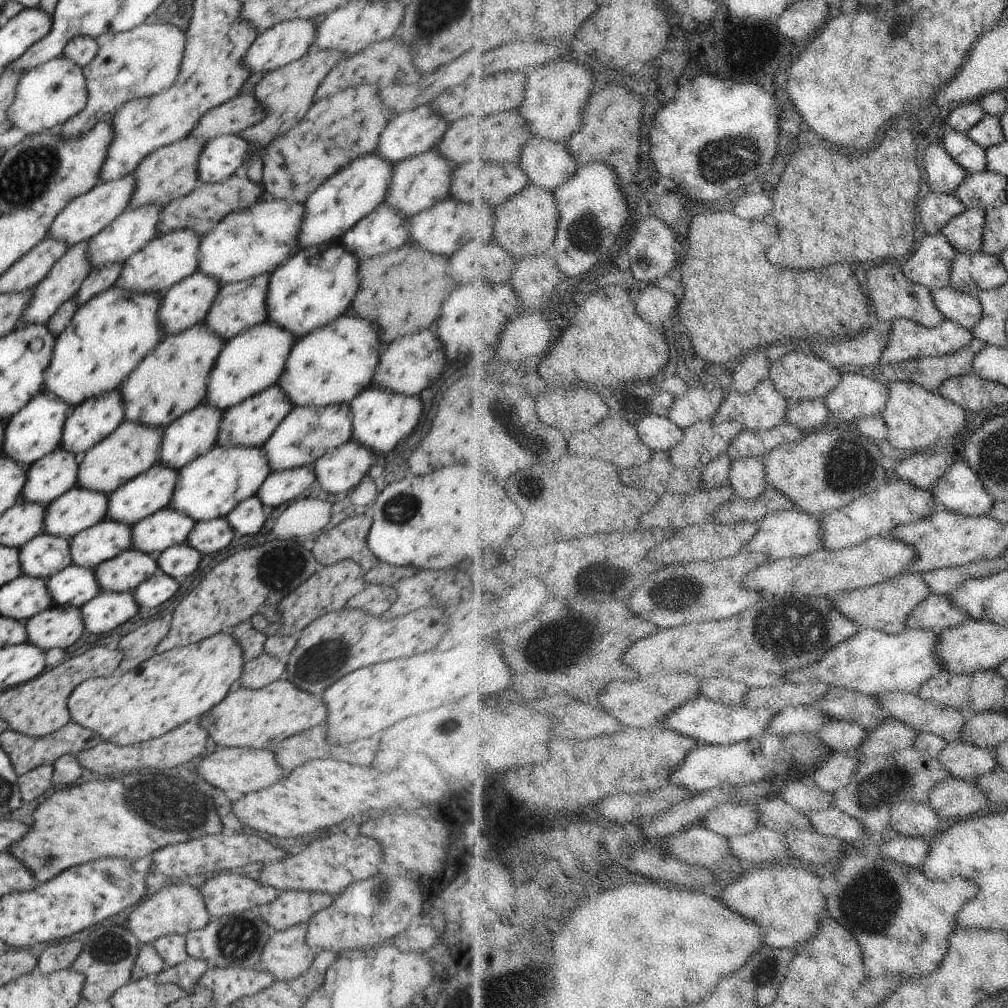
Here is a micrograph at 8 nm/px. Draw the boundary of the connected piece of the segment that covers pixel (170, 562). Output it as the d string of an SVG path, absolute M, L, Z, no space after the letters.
M188 543L171 546L156 556L157 565L164 574L181 581L198 568L202 553Z

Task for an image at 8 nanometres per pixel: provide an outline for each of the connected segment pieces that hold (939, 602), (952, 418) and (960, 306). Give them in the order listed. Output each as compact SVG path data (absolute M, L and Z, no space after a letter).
M932 595L924 599L907 620L908 629L939 632L968 620L969 616L952 606L946 595Z
M898 381L891 386L891 399L882 416L889 426L888 440L900 454L913 453L915 450L936 449L940 438L954 436L966 422L963 405L925 389L923 385L908 381Z
M951 286L934 292L936 308L945 319L961 324L972 331L982 318L982 307L977 297L961 293Z

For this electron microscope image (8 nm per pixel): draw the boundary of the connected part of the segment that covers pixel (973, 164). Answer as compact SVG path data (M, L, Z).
M951 131L940 144L968 174L981 173L986 168L986 151L967 134Z

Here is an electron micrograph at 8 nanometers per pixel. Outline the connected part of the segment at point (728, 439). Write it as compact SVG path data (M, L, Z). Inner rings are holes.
M700 421L685 429L684 440L671 450L672 462L681 469L705 468L729 452L746 430L741 422L716 424Z

